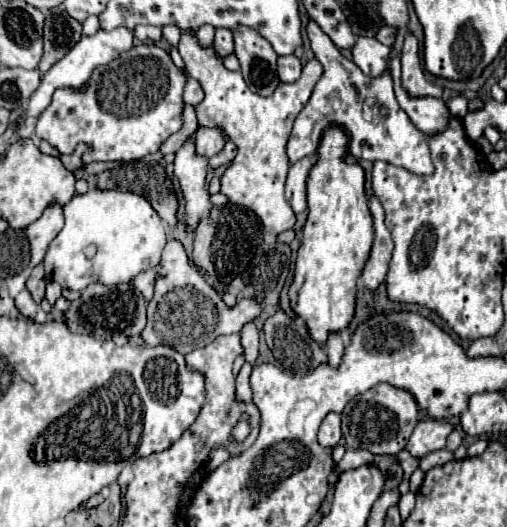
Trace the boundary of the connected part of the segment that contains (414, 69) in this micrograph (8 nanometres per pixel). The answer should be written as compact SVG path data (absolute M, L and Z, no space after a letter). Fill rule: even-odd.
M410 31L406 33L400 59L402 59L402 85L410 95L442 97L442 87L426 79L426 73L422 69L420 55L418 55L418 39Z

